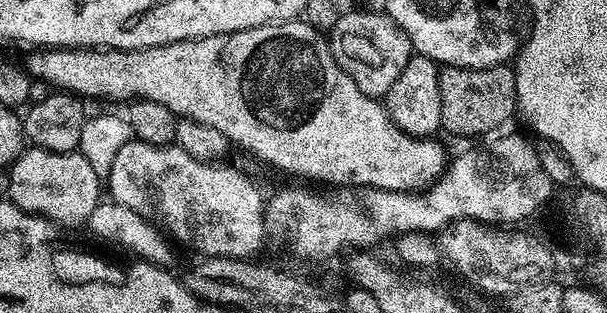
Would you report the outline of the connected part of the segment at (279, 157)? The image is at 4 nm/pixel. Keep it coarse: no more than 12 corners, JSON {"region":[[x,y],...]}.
{"region":[[306,21],[34,80],[145,100],[337,189],[416,191],[447,154],[391,121]]}

